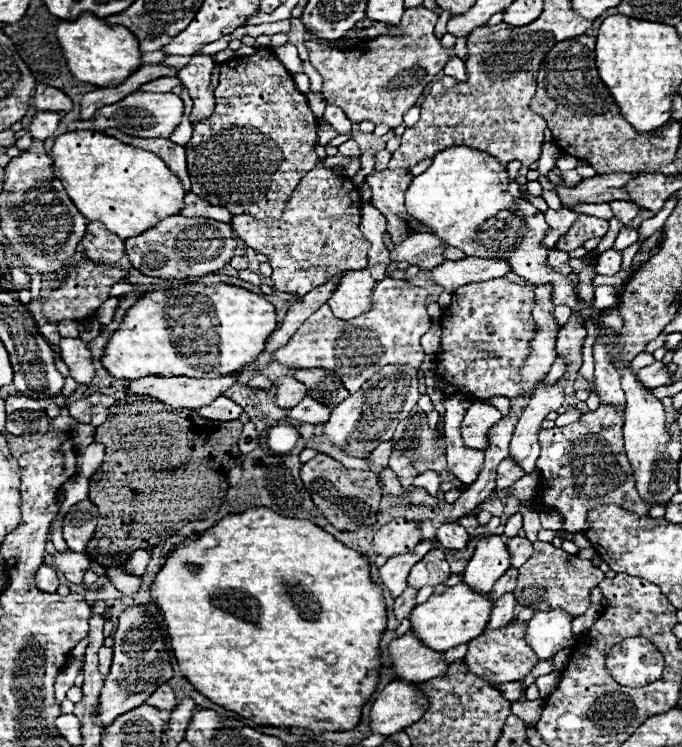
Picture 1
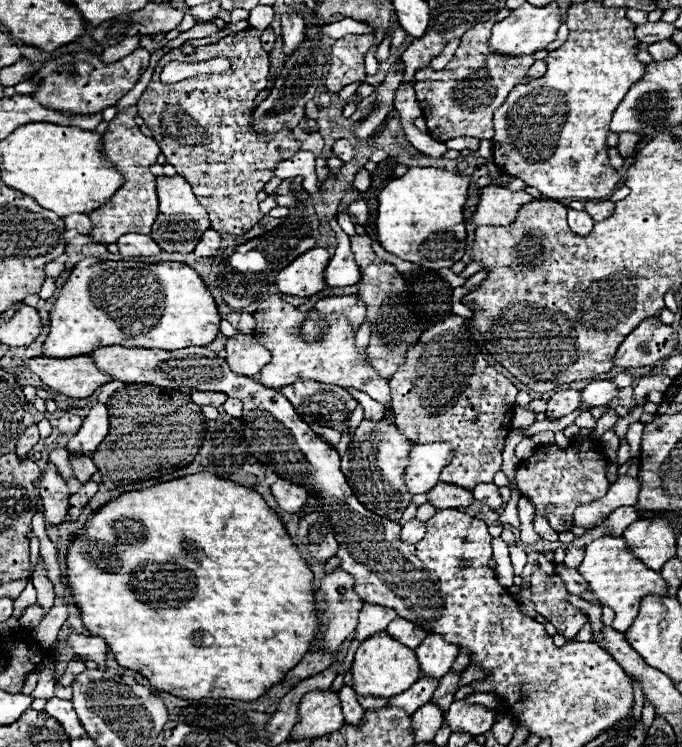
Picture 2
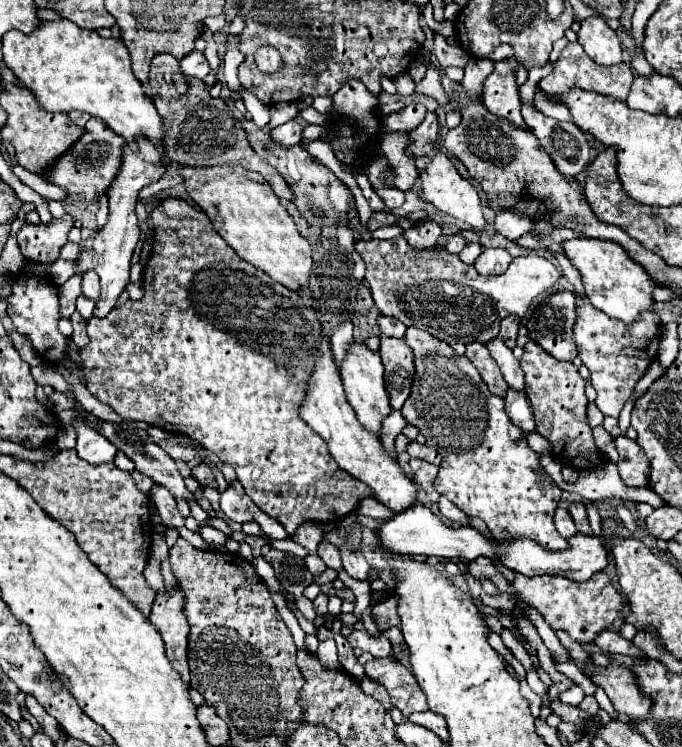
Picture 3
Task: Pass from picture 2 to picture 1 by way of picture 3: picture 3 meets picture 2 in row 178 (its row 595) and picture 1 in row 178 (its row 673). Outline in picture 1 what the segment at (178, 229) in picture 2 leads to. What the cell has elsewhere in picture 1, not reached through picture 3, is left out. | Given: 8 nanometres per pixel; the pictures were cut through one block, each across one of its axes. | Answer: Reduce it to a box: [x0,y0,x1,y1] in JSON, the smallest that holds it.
[104,128,190,190]

